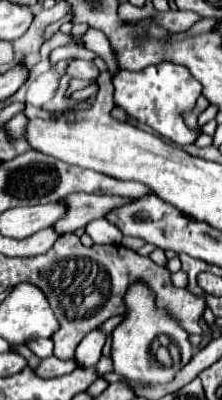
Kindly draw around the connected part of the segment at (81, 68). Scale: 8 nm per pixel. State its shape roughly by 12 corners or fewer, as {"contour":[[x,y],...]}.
{"contour":[[71,61],[67,73],[75,79],[95,81],[99,69],[95,63]]}

